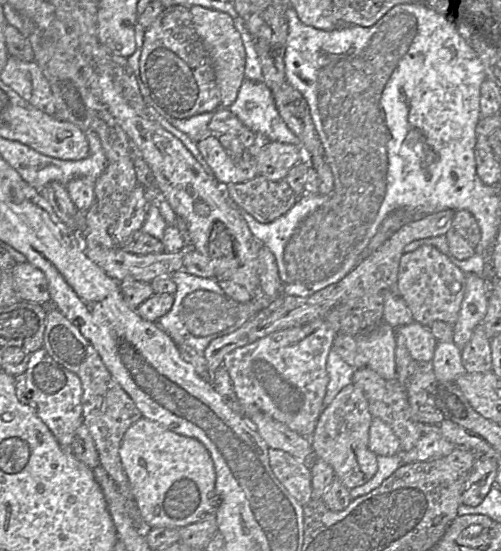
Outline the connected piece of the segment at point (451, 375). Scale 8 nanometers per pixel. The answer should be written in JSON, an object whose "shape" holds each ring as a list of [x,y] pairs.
{"shape":[[[438,342],[431,368],[442,381],[455,382],[467,371],[462,364],[462,350],[454,342]]]}

